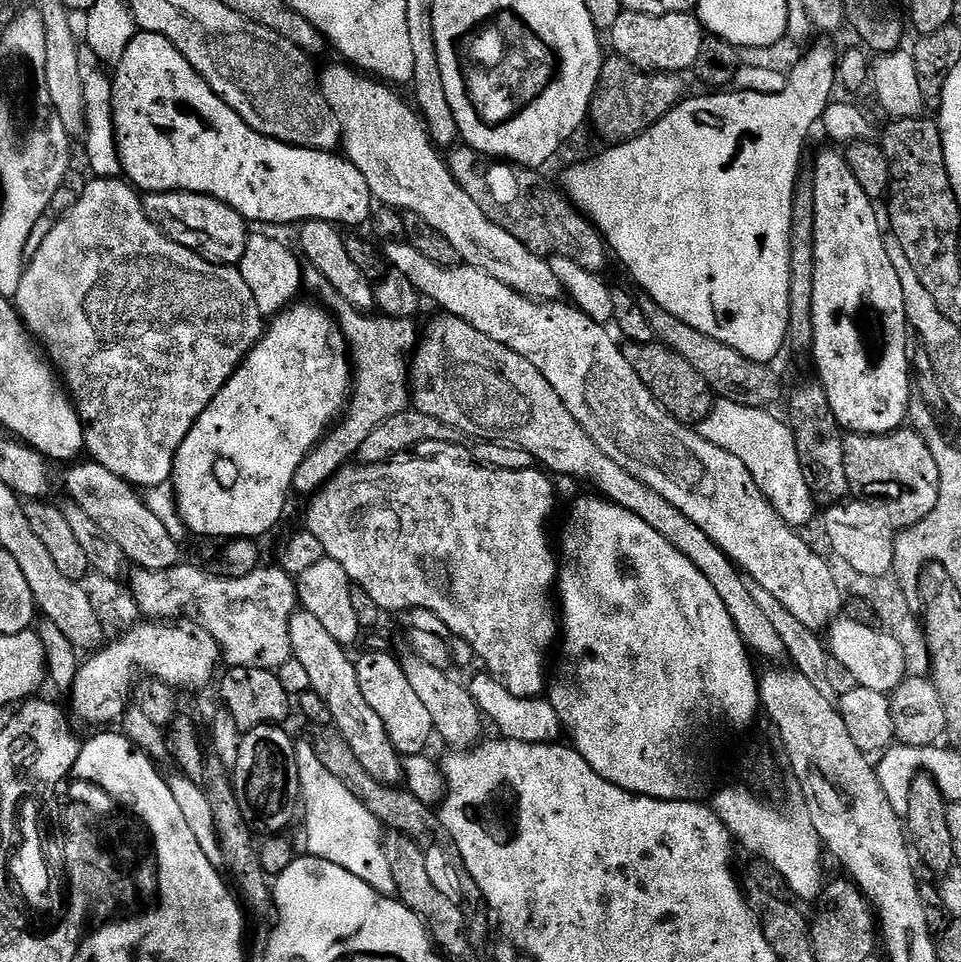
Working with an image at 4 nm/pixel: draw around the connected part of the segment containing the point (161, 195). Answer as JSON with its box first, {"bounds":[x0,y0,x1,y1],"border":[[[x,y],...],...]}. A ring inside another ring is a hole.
{"bounds":[143,192,250,265],"border":[[[153,192],[143,197],[144,212],[174,242],[203,253],[212,247],[217,252],[219,263],[239,265],[242,254],[246,254],[250,235],[249,221],[226,206],[201,192]]]}

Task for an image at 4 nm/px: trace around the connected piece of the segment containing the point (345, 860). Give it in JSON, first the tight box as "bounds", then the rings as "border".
{"bounds":[296,742,396,897],"border":[[[310,742],[296,744],[296,760],[300,763],[300,798],[304,832],[308,835],[307,855],[334,862],[334,866],[350,870],[354,878],[362,878],[366,886],[384,896],[395,897],[396,887],[384,849],[386,832],[380,820],[374,818],[374,814],[370,814],[370,810],[362,806],[362,802],[358,802],[358,798],[354,798],[354,794],[326,770],[326,766],[322,766],[322,762],[318,762],[318,754]]]}

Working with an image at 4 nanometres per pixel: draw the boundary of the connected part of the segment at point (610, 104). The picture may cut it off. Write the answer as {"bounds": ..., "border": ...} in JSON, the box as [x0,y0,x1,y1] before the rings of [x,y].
{"bounds":[590,54,685,142],"border":[[[612,54],[605,59],[600,66],[600,77],[596,83],[596,89],[592,95],[592,107],[590,109],[590,124],[596,127],[596,132],[604,142],[623,142],[632,140],[635,136],[641,136],[647,128],[654,127],[671,108],[676,107],[685,99],[684,84],[679,75],[666,72],[643,72],[634,67],[629,60]]]}

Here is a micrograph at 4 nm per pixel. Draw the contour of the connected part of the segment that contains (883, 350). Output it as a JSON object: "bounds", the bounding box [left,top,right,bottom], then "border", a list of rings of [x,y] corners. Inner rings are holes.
{"bounds":[810,151,914,436],"border":[[[843,151],[820,152],[816,156],[816,173],[810,176],[812,189],[814,190],[814,302],[812,303],[812,322],[814,324],[814,338],[812,339],[811,359],[816,359],[816,372],[821,384],[826,390],[826,398],[830,402],[830,410],[834,410],[834,418],[838,418],[841,429],[852,434],[862,436],[885,436],[887,432],[894,432],[905,423],[908,415],[908,399],[914,391],[914,376],[910,371],[910,347],[908,348],[908,336],[910,337],[910,325],[906,314],[906,302],[902,298],[902,282],[898,282],[898,273],[890,262],[890,254],[886,254],[886,232],[880,229],[882,216],[876,213],[877,205],[868,197],[866,190],[858,186],[858,178],[850,174],[850,166],[844,160]],[[864,308],[869,308],[876,315],[876,320],[880,323],[880,345],[873,354],[868,349],[868,344],[864,341],[864,336],[860,333],[860,315]]]}

